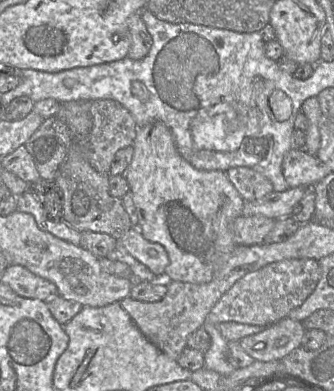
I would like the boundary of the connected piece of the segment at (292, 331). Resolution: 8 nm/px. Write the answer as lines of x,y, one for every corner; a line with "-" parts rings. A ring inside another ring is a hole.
285,317
257,334
242,338
240,345
255,360
282,360
292,350
302,346
305,332
302,322

